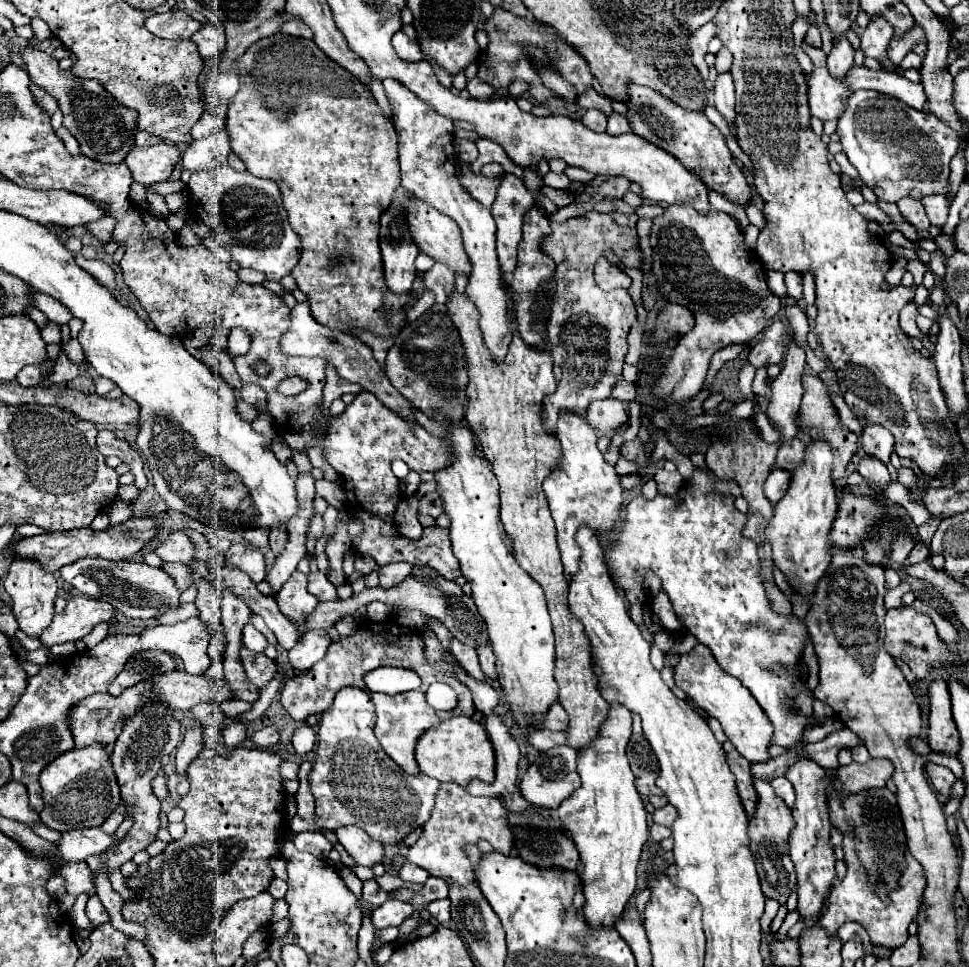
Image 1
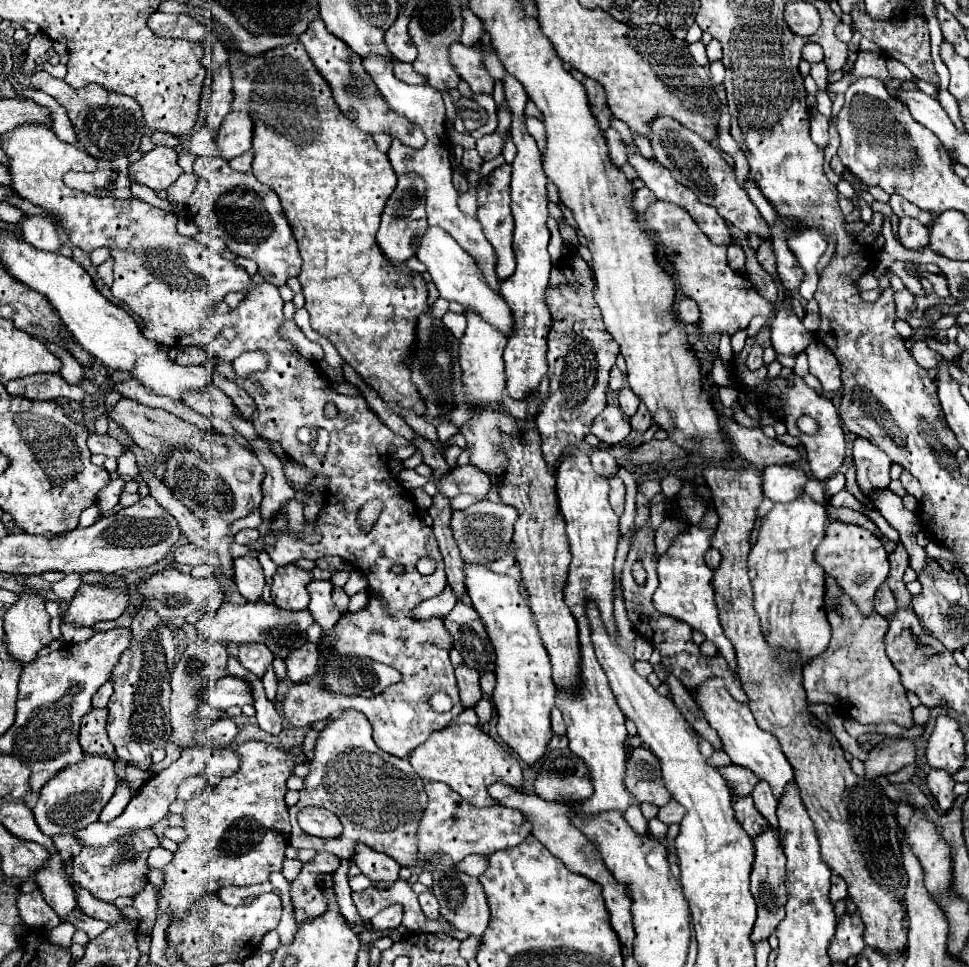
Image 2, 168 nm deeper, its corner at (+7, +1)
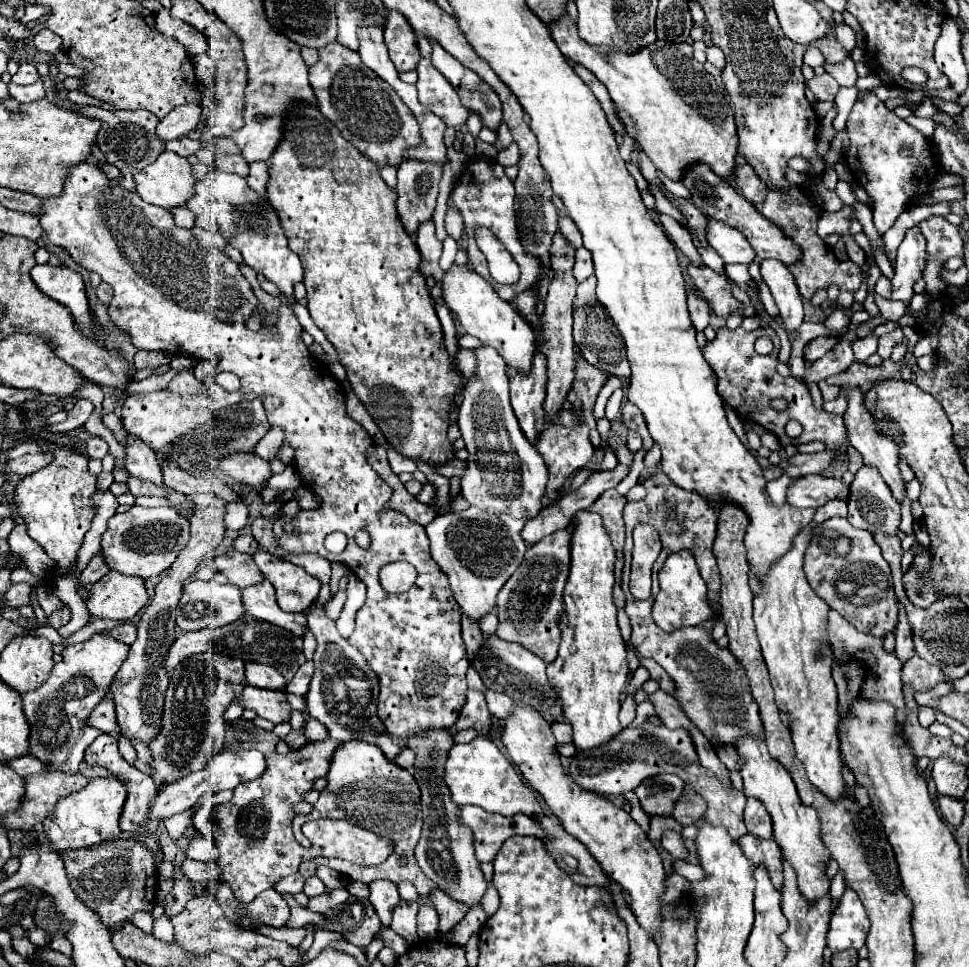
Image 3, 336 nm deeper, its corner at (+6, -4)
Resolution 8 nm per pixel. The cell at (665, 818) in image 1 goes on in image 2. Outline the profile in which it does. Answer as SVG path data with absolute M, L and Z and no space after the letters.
M670 800L666 806L662 806L658 810L658 820L664 822L664 824L674 824L674 822L680 822L684 816L684 808L680 804L676 804L676 800Z

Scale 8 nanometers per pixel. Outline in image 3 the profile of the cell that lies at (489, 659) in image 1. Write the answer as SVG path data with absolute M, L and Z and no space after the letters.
M487 691L487 705L489 705L489 711L493 717L497 719L507 719L511 709L513 709L513 701L509 699L509 695L505 693L495 693L495 691Z

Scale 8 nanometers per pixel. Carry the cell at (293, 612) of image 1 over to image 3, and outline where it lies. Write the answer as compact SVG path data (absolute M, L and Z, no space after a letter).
M257 551L253 555L259 571L271 581L277 591L277 603L287 613L307 611L309 605L317 599L321 583L303 567L297 567L289 561L279 561L267 551Z

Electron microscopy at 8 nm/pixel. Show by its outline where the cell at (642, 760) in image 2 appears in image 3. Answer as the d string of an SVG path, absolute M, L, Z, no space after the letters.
M657 775L645 779L637 789L639 803L647 815L669 817L673 813L675 801L683 795L685 783L677 775Z

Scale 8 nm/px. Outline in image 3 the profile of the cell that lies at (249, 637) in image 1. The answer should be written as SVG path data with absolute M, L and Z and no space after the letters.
M247 663L245 675L247 675L247 683L253 687L259 687L259 689L281 691L285 687L285 677L275 667L269 667L269 665Z

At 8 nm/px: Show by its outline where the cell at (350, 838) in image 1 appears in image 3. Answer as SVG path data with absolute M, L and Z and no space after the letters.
M373 881L373 885L369 885L371 895L369 901L373 903L383 927L389 927L391 923L391 913L397 907L399 893L397 893L397 885L393 885L391 881Z

